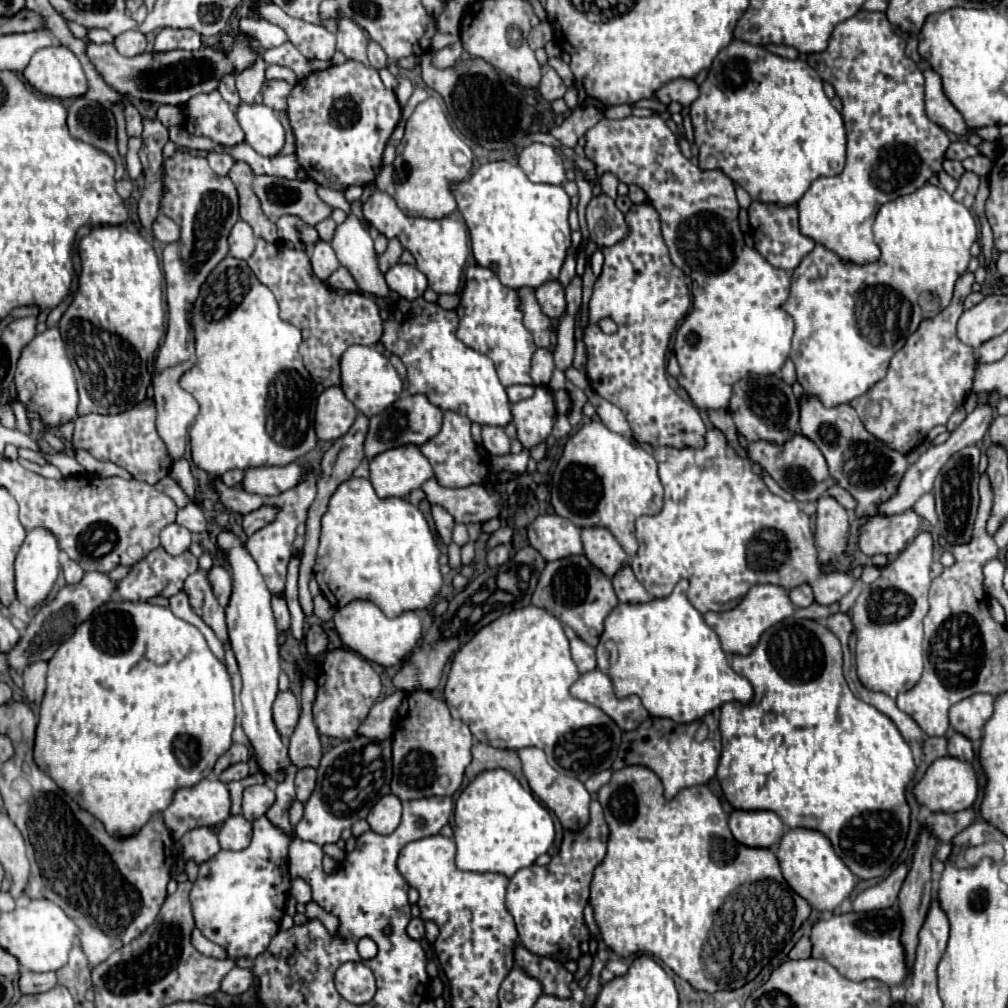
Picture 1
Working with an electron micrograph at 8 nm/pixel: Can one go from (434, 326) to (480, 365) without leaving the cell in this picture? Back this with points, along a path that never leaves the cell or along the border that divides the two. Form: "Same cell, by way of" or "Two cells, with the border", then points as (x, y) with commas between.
Same cell, by way of (443, 348), (467, 357)

